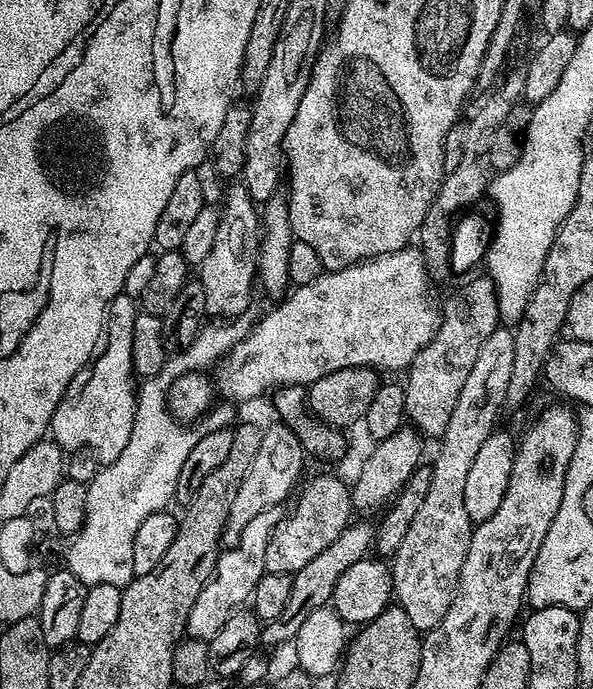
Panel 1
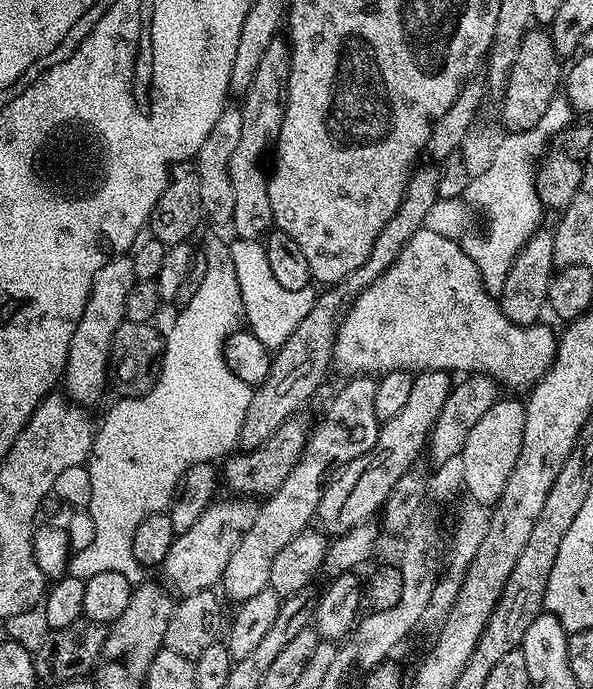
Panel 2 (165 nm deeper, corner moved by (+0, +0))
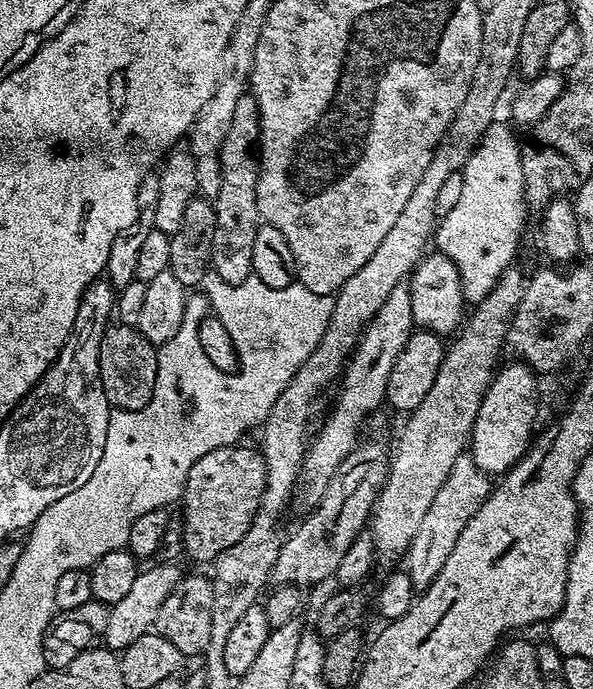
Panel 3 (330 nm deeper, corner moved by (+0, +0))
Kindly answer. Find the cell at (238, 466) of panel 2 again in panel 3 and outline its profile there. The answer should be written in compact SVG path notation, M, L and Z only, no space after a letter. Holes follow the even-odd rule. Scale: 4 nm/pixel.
M237 442L210 450L210 454L202 454L202 458L190 466L182 497L187 559L211 565L222 553L230 550L234 542L239 542L246 530L250 530L250 522L254 522L254 514L262 502L262 492L266 490L266 462L255 447L244 446Z

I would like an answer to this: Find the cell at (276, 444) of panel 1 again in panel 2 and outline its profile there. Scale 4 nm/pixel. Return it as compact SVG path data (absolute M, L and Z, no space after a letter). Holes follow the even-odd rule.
M220 498L211 504L198 518L198 522L194 522L194 526L186 530L186 534L177 536L176 541L170 546L170 554L166 554L162 565L162 573L164 572L165 576L163 579L177 593L180 591L181 597L215 589L224 579L226 562L230 562L230 554L234 554L246 530L254 526L254 518L258 511L257 505L248 498L228 499L232 500Z

